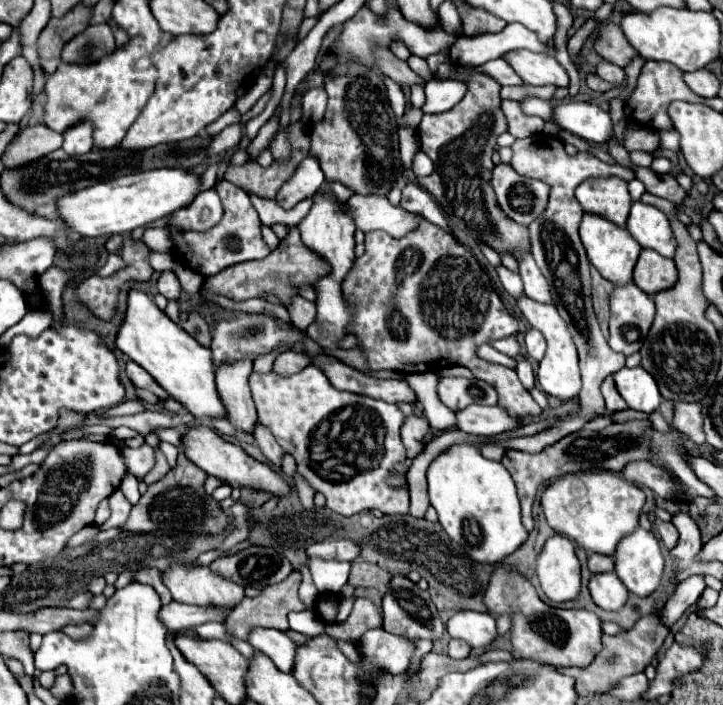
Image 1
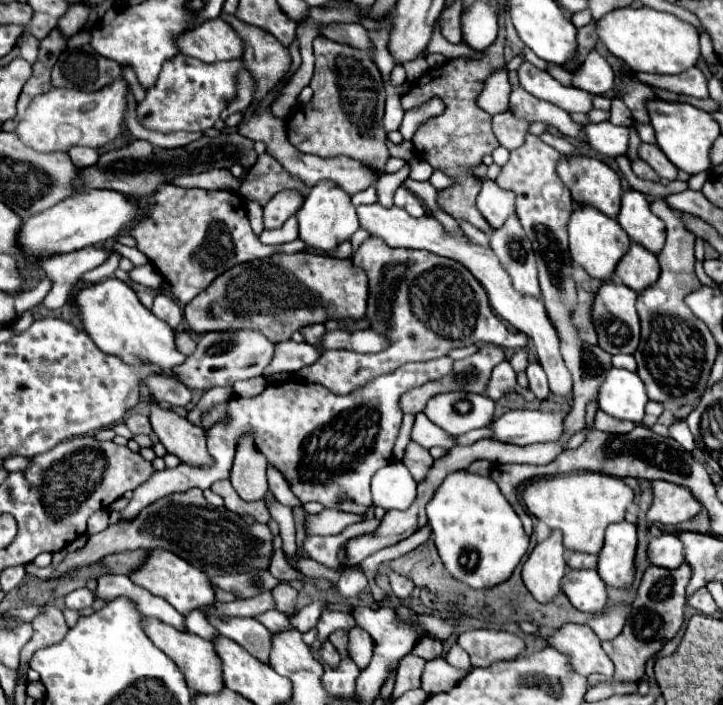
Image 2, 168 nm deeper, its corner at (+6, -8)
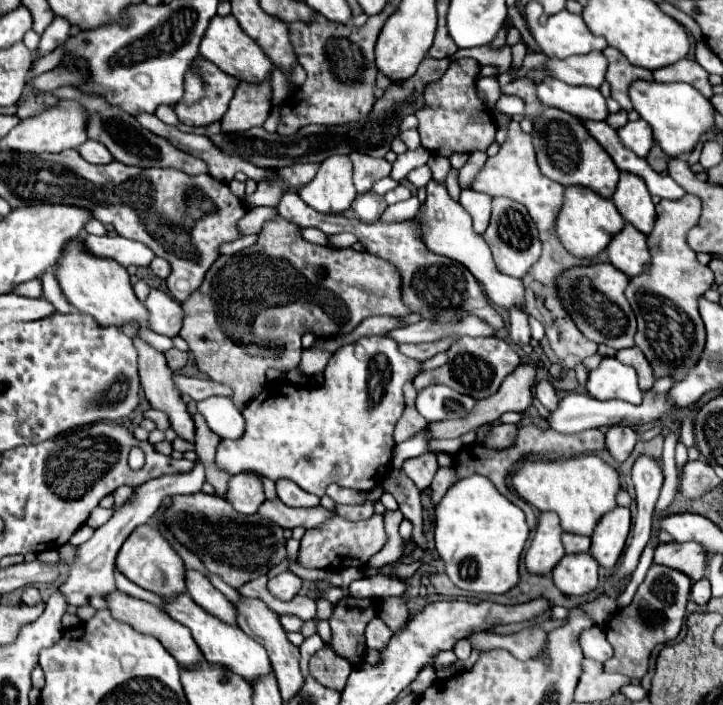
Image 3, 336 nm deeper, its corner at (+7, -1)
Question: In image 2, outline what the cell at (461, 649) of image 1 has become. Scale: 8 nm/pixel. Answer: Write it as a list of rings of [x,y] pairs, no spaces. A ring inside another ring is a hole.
[[[453,644],[451,646],[451,650],[447,652],[447,658],[445,658],[451,666],[455,666],[455,668],[465,668],[465,670],[469,670],[471,668],[471,662],[469,662],[469,656],[467,656],[467,652],[459,646],[459,644]]]

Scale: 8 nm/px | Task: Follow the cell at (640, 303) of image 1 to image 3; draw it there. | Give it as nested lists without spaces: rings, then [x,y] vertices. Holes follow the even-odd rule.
[[[596,263],[590,267],[576,267],[564,273],[558,281],[560,295],[568,315],[574,319],[578,329],[594,343],[604,343],[614,349],[624,349],[634,345],[636,335],[636,317],[632,313],[630,303],[624,297],[624,289],[628,287],[628,277],[620,273],[610,263]]]

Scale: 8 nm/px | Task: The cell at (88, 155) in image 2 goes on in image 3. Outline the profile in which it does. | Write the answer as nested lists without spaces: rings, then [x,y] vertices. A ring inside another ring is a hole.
[[[88,139],[86,143],[82,143],[82,145],[78,147],[78,153],[80,153],[88,163],[110,163],[110,161],[112,161],[110,151],[108,151],[102,143],[92,141],[92,139]]]

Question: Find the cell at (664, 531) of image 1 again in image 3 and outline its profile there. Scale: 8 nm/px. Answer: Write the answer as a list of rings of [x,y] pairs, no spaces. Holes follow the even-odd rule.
[[[660,543],[654,551],[654,563],[678,569],[686,573],[692,581],[698,581],[704,577],[706,567],[706,555],[704,549],[696,543]]]

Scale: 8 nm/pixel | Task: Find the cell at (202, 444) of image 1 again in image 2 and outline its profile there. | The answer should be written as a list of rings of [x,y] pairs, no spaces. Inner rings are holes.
[[[149,398],[149,402],[151,402],[153,432],[159,436],[167,452],[179,456],[181,462],[185,464],[207,466],[211,456],[207,452],[203,428],[191,424],[187,418],[177,416],[171,410],[163,410],[159,402],[153,398]]]

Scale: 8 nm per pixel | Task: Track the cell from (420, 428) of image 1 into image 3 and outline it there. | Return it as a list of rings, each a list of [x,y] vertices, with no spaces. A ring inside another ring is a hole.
[[[424,453],[414,459],[406,459],[402,471],[418,485],[418,489],[426,489],[432,483],[432,477],[438,469],[438,461],[434,453]]]

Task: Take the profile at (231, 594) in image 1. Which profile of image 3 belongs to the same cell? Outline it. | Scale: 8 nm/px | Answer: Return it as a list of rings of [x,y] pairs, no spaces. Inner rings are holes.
[[[140,525],[132,531],[132,535],[122,545],[116,567],[136,585],[148,589],[160,597],[176,597],[178,593],[186,593],[186,567],[176,549],[168,543],[168,539],[154,525]]]

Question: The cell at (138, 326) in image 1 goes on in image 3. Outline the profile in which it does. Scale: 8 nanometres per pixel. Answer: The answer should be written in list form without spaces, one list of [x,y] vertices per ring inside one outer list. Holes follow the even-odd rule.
[[[80,237],[72,245],[68,245],[68,249],[64,249],[64,255],[58,263],[56,279],[70,305],[76,311],[94,317],[100,327],[108,327],[108,325],[122,327],[126,323],[136,327],[148,325],[148,309],[134,295],[128,271],[122,265],[116,265],[116,261],[90,257],[82,247]]]

